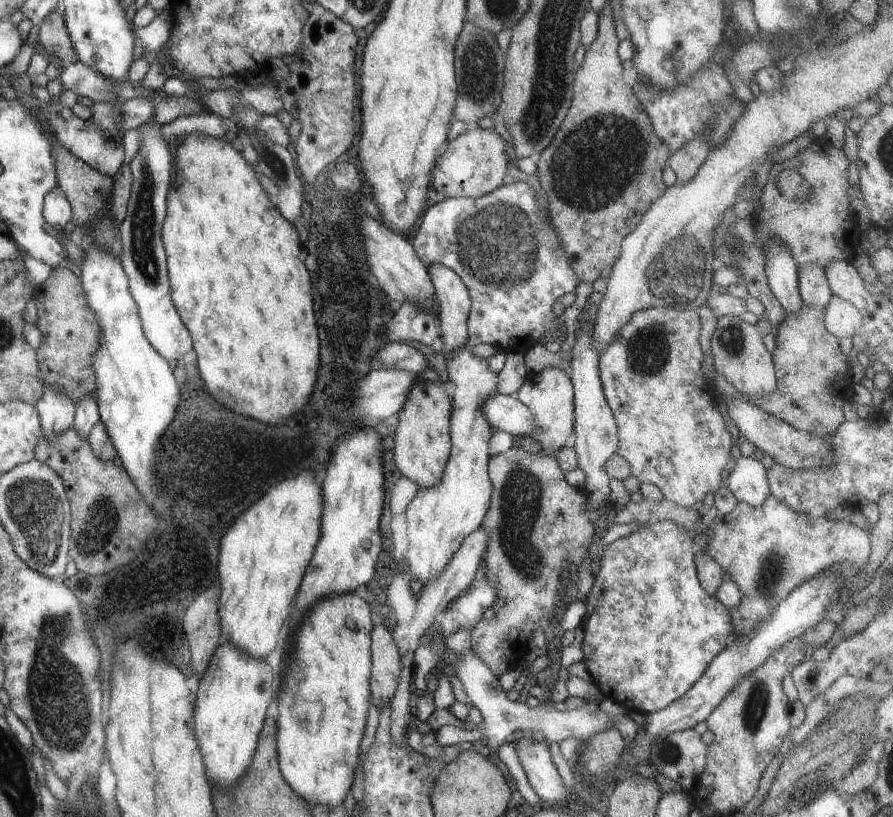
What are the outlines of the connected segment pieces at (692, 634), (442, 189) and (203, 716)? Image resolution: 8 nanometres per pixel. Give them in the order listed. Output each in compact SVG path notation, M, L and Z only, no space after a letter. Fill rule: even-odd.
M664 519L661 521L648 521L640 524L640 528L629 534L628 536L616 539L614 542L607 544L602 550L598 563L597 573L593 574L593 586L585 598L587 608L585 608L585 616L583 616L583 649L582 662L589 673L591 682L596 686L603 699L613 700L616 704L625 708L627 712L638 712L639 714L650 714L669 706L673 700L679 699L684 692L689 690L691 686L705 672L711 660L722 652L729 644L733 634L733 622L731 622L731 614L729 610L718 602L714 597L709 596L703 591L697 579L697 568L693 559L696 547L692 544L692 535L689 530Z
M470 127L467 132L452 139L431 172L432 192L439 192L446 198L479 198L497 189L507 180L507 157L505 141L493 130Z
M222 640L221 644L213 650L209 658L206 670L199 676L197 684L197 700L195 700L195 738L199 742L199 752L205 764L205 776L209 778L211 784L217 784L221 788L237 782L237 776L245 772L250 764L259 732L261 731L267 706L269 706L273 696L276 695L279 686L279 676L271 670L271 666L263 659L253 659L246 656L231 645L227 640Z

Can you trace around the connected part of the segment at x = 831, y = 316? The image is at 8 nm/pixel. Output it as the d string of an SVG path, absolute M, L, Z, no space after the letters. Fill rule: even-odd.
M832 295L823 310L825 329L837 339L847 340L857 334L862 322L861 314L849 302Z

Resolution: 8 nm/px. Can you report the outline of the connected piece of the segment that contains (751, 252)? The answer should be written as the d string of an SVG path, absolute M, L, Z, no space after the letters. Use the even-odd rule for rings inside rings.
M727 208L723 212L723 220L719 222L719 226L715 226L715 232L713 232L713 253L726 264L731 264L731 266L735 264L735 268L739 270L743 279L741 284L745 285L748 295L755 297L765 307L763 319L769 322L771 334L777 336L777 326L783 322L785 314L767 285L766 275L764 274L764 252L761 252L761 248L755 244L753 223L752 218L735 218L731 208Z

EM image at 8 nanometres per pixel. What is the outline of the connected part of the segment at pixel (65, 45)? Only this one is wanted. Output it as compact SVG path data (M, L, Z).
M55 10L39 25L38 42L49 56L61 60L63 64L78 63L71 40L67 36L64 20Z

